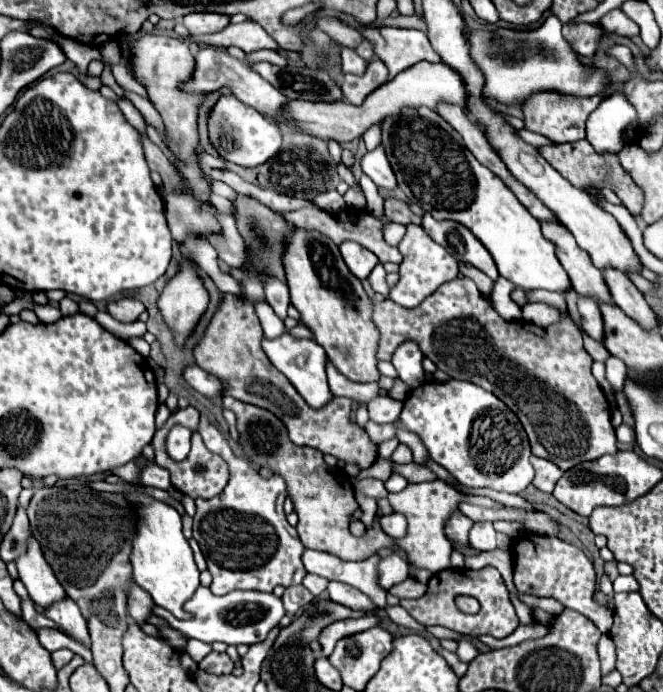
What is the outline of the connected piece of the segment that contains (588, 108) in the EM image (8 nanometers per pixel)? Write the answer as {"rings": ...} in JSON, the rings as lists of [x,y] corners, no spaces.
{"rings":[[[537,95],[537,99],[529,99],[525,103],[525,129],[545,135],[551,141],[563,143],[563,141],[577,141],[585,137],[585,121],[591,115],[591,111],[597,107],[601,99],[565,99],[563,95]]]}

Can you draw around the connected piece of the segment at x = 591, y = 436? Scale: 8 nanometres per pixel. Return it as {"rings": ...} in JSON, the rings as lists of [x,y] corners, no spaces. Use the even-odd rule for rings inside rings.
{"rings":[[[457,277],[449,283],[443,283],[433,295],[429,295],[421,305],[407,309],[391,299],[385,299],[381,303],[375,303],[373,321],[377,323],[377,329],[381,331],[381,343],[379,343],[379,359],[391,359],[395,347],[403,343],[405,339],[413,339],[419,343],[425,357],[429,357],[441,371],[445,371],[453,379],[471,381],[491,393],[495,393],[523,423],[531,453],[535,457],[543,457],[547,461],[553,461],[561,471],[567,471],[583,461],[593,461],[603,455],[615,455],[617,449],[617,437],[615,429],[611,425],[611,405],[591,375],[591,355],[583,349],[583,337],[581,331],[575,327],[567,313],[567,303],[563,295],[553,295],[547,291],[527,291],[527,301],[541,301],[561,311],[561,319],[549,327],[537,327],[537,325],[525,325],[521,321],[505,321],[491,303],[479,293],[475,283],[469,277]]]}

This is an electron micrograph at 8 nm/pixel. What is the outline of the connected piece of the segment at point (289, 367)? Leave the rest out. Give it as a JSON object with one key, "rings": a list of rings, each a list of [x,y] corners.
{"rings":[[[289,333],[277,337],[277,339],[263,339],[263,349],[271,363],[291,381],[291,385],[297,389],[297,393],[307,401],[313,409],[323,409],[331,399],[333,393],[327,383],[325,365],[327,365],[327,353],[319,347],[313,339],[293,339]]]}

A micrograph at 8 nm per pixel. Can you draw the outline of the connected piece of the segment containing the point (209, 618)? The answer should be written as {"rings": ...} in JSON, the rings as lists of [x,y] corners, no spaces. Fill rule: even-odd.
{"rings":[[[199,587],[193,595],[193,599],[189,599],[189,603],[185,603],[185,607],[189,607],[189,611],[193,611],[193,619],[191,621],[179,621],[173,619],[165,609],[155,607],[153,615],[159,615],[163,619],[169,621],[169,625],[177,631],[181,631],[183,635],[191,637],[191,639],[199,639],[205,643],[215,643],[215,641],[223,641],[227,645],[253,645],[265,639],[265,635],[269,633],[271,627],[275,627],[281,617],[285,615],[283,603],[279,597],[275,597],[273,593],[261,593],[261,591],[231,591],[227,595],[213,595],[207,587]]]}

